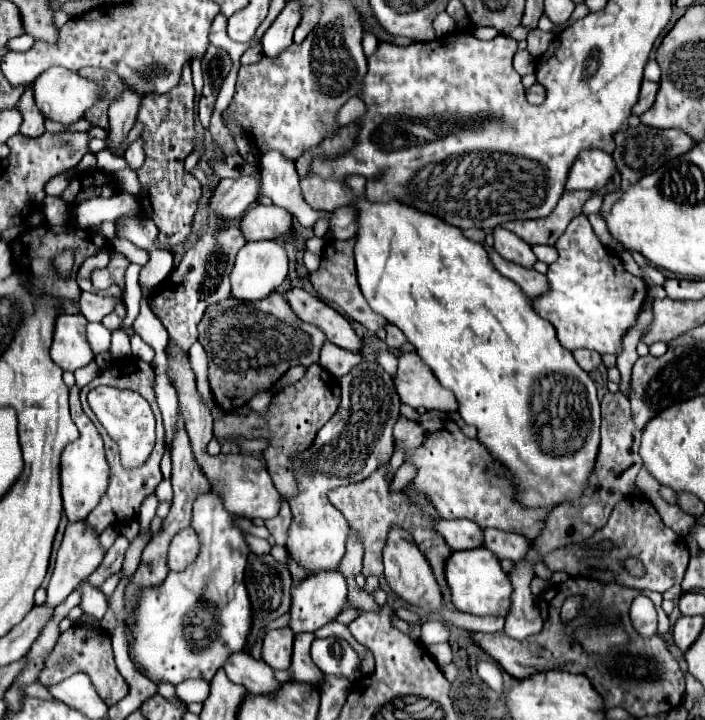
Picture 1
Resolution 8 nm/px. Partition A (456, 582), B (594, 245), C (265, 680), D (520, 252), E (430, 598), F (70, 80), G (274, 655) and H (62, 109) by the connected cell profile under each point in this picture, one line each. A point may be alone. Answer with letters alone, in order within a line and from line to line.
A
B
C
D
E
F H
G

